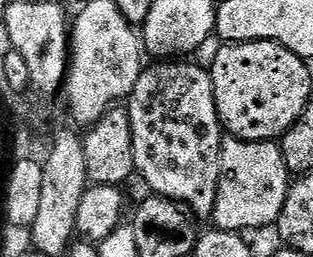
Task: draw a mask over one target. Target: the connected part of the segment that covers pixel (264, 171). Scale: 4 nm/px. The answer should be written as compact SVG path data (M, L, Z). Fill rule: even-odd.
M227 138L220 146L220 184L210 219L214 227L226 232L248 234L254 228L278 225L285 206L289 173L282 147L270 140Z

